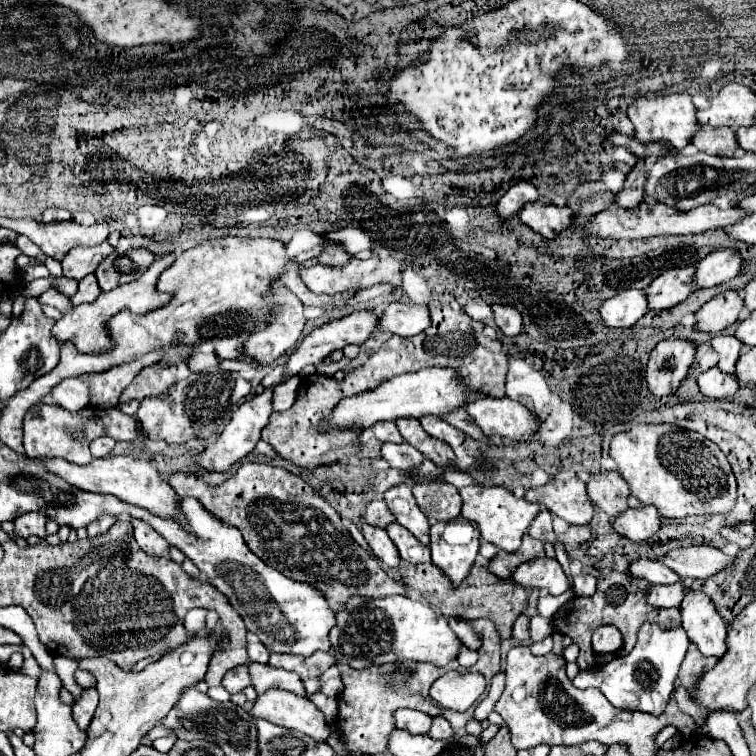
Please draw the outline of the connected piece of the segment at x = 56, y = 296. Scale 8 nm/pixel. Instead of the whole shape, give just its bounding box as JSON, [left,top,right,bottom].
[37,289,69,311]

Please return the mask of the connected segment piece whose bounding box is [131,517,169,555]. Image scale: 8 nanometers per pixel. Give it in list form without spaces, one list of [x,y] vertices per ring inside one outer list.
[[[131,517],[131,525],[135,529],[135,539],[137,539],[139,547],[145,553],[149,553],[149,555],[167,555],[169,553],[169,543],[153,527],[149,527],[149,523]]]

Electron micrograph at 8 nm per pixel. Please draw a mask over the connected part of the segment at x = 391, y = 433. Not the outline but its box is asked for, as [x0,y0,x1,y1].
[373,423,403,443]

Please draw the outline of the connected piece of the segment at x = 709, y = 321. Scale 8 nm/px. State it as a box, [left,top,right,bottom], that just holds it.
[695,291,743,333]

